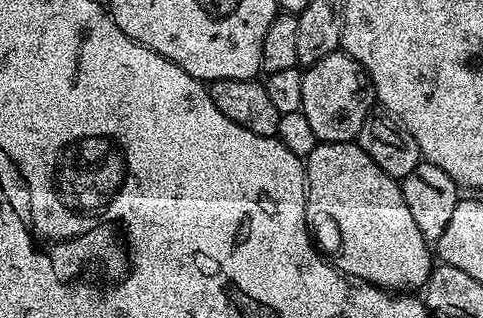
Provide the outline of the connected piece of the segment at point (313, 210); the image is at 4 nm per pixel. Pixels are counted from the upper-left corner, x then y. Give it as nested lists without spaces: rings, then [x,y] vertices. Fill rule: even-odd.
[[[357,142],[318,143],[316,149],[312,149],[312,153],[308,153],[304,166],[306,169],[306,221],[312,232],[313,242],[320,248],[321,254],[328,257],[329,262],[351,280],[371,283],[374,287],[383,288],[390,293],[414,293],[426,286],[426,278],[432,270],[432,262],[430,263],[432,247],[424,237],[424,233],[420,233],[416,220],[412,218],[412,212],[408,210],[399,180],[384,173],[384,169],[380,169],[380,165],[376,165],[376,161],[372,161],[372,157],[368,157],[368,153],[364,153],[364,149],[360,149]]]

